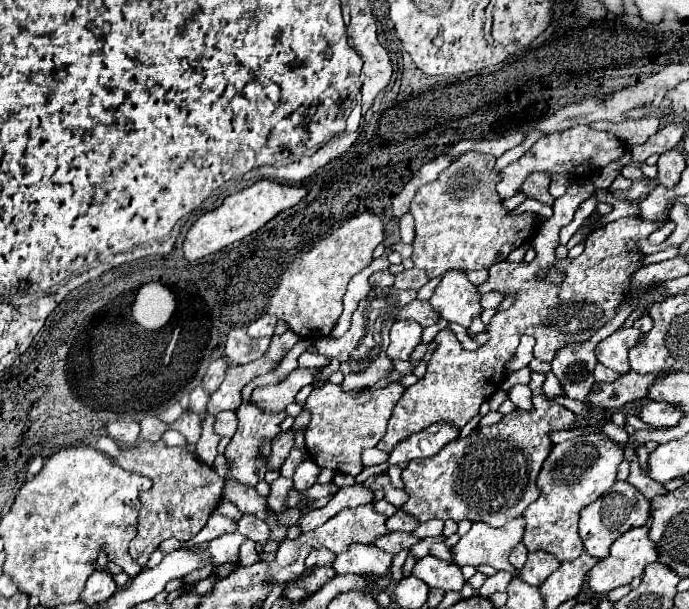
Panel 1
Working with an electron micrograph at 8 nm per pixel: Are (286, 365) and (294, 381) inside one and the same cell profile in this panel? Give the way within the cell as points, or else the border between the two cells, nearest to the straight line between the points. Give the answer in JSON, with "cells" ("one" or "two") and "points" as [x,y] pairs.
{"cells":"two","points":[[252,400],[251,395],[253,395],[255,387],[278,385],[286,379],[293,369],[299,367]]}

